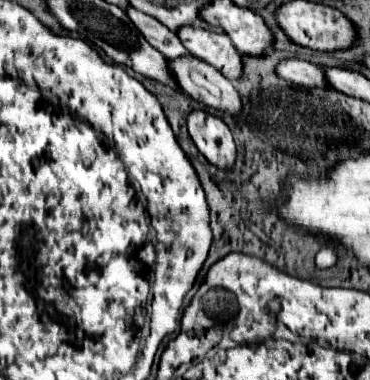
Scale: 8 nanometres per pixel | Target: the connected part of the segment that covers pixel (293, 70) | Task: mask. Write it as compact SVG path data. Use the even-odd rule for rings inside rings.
M287 59L277 65L277 73L281 73L283 79L289 79L291 83L305 85L305 87L329 87L325 79L325 71L313 63L301 61L301 59Z

